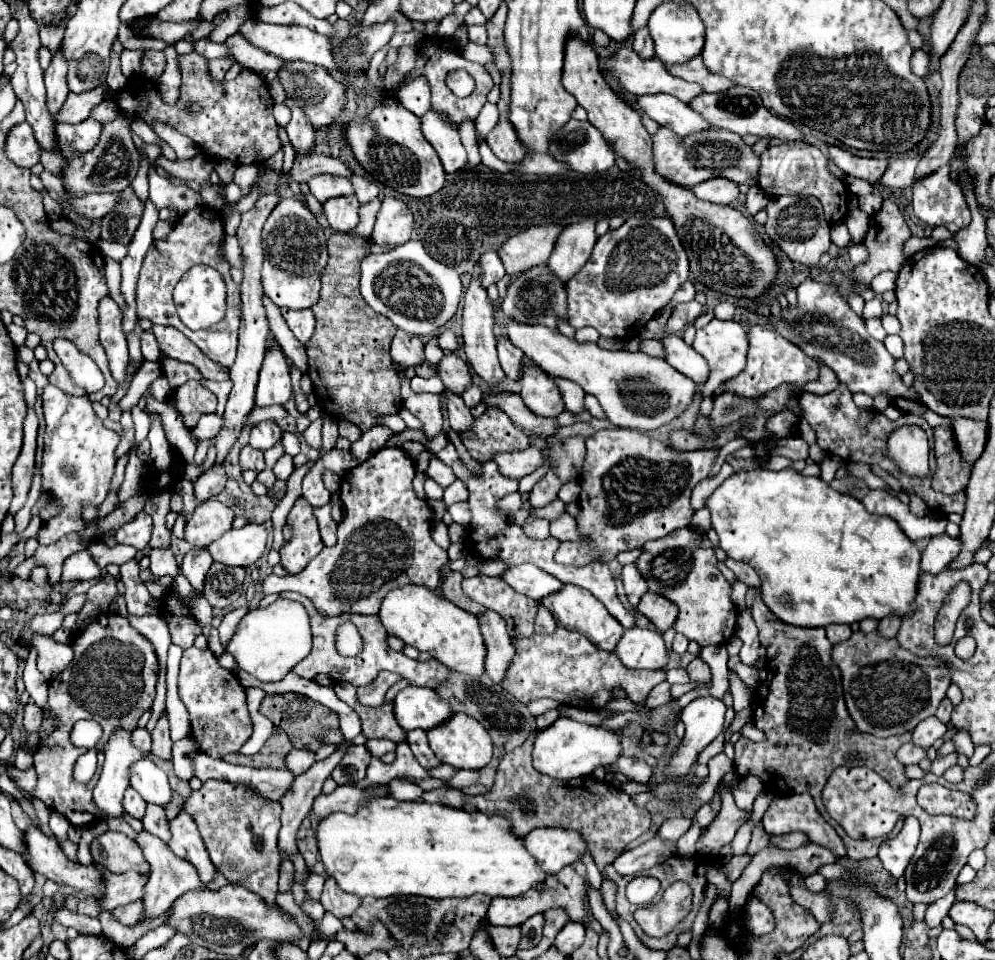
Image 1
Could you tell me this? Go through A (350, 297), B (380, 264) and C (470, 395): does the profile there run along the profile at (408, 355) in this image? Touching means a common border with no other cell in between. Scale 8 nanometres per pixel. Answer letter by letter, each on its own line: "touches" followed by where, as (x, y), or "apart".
A: touches (390, 347)
B: touches (409, 333)
C: apart

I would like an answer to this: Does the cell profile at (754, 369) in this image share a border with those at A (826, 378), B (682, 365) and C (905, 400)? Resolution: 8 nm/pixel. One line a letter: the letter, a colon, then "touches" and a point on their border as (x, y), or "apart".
A: touches (814, 379)
B: apart
C: touches (794, 344)

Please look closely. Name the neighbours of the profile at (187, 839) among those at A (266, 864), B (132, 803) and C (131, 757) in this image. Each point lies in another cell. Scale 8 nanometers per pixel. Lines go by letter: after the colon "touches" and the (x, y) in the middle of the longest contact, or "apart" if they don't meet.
A: touches (200, 836)
B: apart
C: apart

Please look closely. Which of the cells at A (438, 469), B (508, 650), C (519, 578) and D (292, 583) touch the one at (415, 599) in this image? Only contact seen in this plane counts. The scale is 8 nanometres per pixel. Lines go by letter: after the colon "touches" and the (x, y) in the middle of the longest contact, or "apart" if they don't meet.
A: apart
B: touches (484, 642)
C: apart
D: touches (403, 586)

